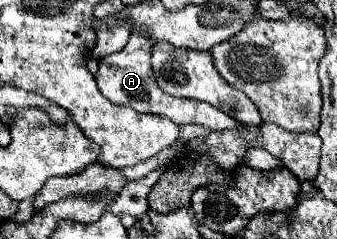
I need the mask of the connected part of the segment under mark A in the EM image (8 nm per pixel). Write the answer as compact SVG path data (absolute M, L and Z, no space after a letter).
M132 33L126 47L114 55L102 57L100 67L96 73L96 83L100 93L110 99L114 105L126 105L140 113L156 113L172 119L176 125L186 123L200 123L212 131L224 131L224 129L236 129L238 123L228 117L226 113L214 109L212 105L206 105L202 101L190 101L184 97L170 97L168 93L162 93L158 89L158 83L154 81L154 71L150 65L150 49L154 47L154 41L146 41L142 33Z

